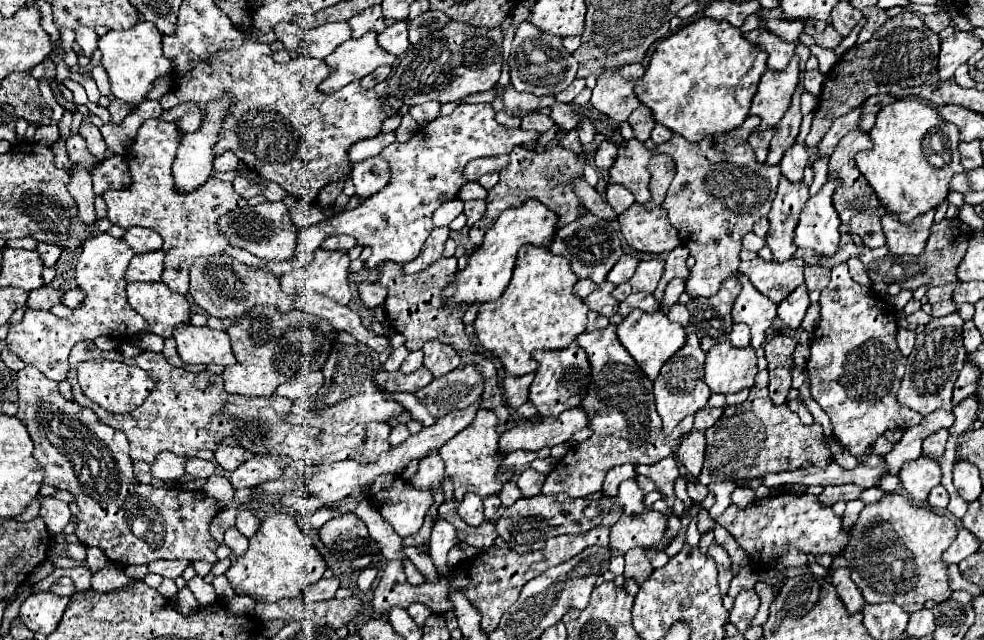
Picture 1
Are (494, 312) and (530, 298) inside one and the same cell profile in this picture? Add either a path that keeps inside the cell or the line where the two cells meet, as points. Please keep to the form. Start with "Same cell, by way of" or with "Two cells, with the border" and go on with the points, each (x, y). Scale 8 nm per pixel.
Same cell, by way of (512, 310)

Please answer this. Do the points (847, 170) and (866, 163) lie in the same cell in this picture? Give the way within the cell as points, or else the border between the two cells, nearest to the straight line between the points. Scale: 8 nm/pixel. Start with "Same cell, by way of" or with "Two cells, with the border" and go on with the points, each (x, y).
Two cells, with the border (869, 132), (874, 147), (871, 150), (857, 153), (855, 161), (857, 169), (863, 174), (867, 183), (875, 192), (879, 205), (884, 206), (886, 214)

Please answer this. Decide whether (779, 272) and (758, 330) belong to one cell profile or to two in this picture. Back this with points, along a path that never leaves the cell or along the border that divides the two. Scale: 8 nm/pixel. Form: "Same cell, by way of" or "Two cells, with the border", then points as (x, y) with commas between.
Two cells, with the border (740, 274), (747, 276), (747, 279), (749, 279), (759, 293), (769, 297), (771, 301), (778, 304)

